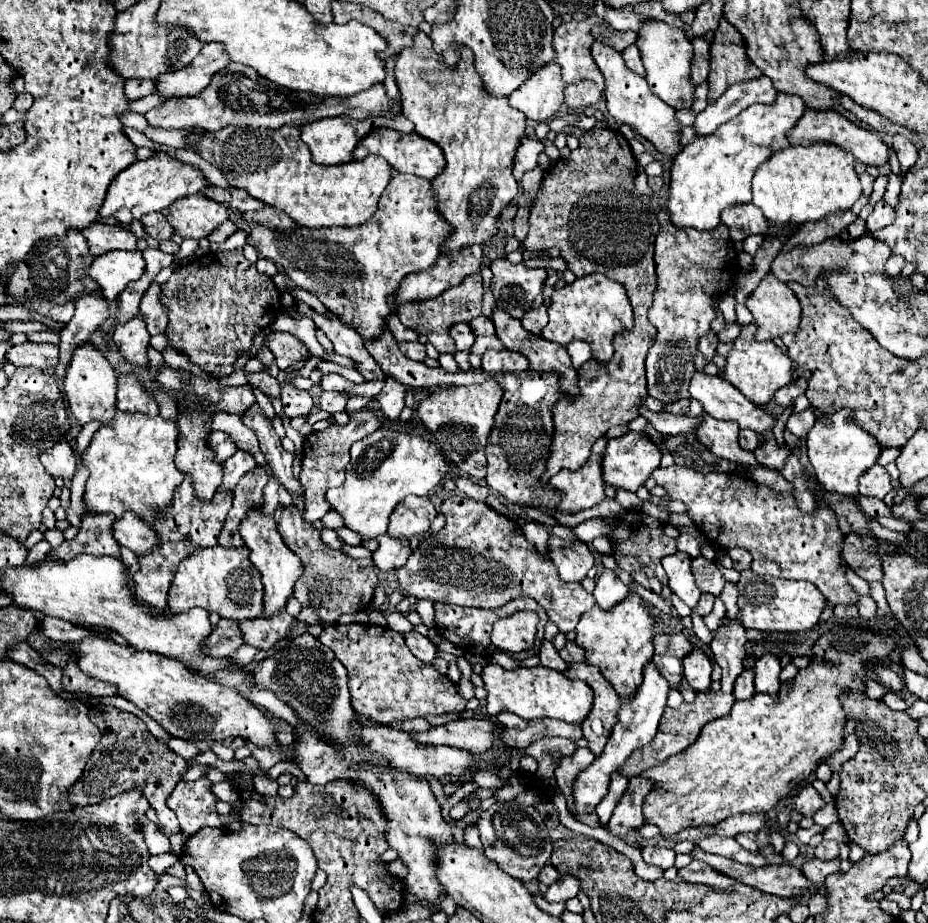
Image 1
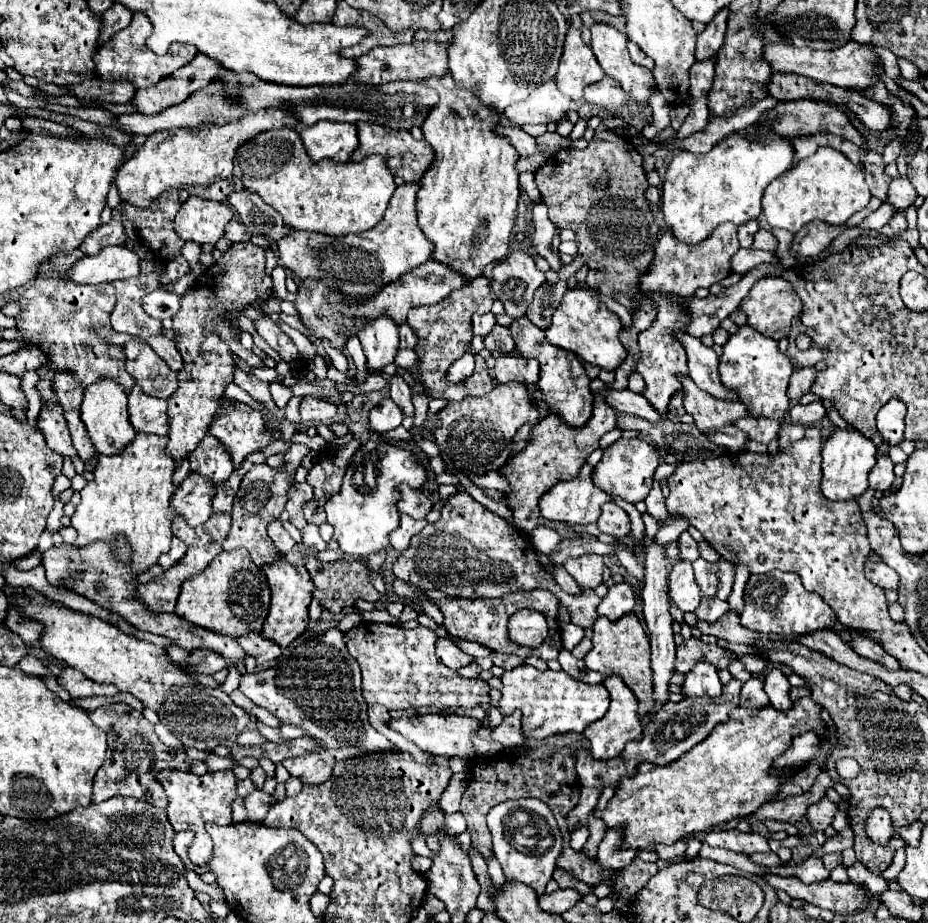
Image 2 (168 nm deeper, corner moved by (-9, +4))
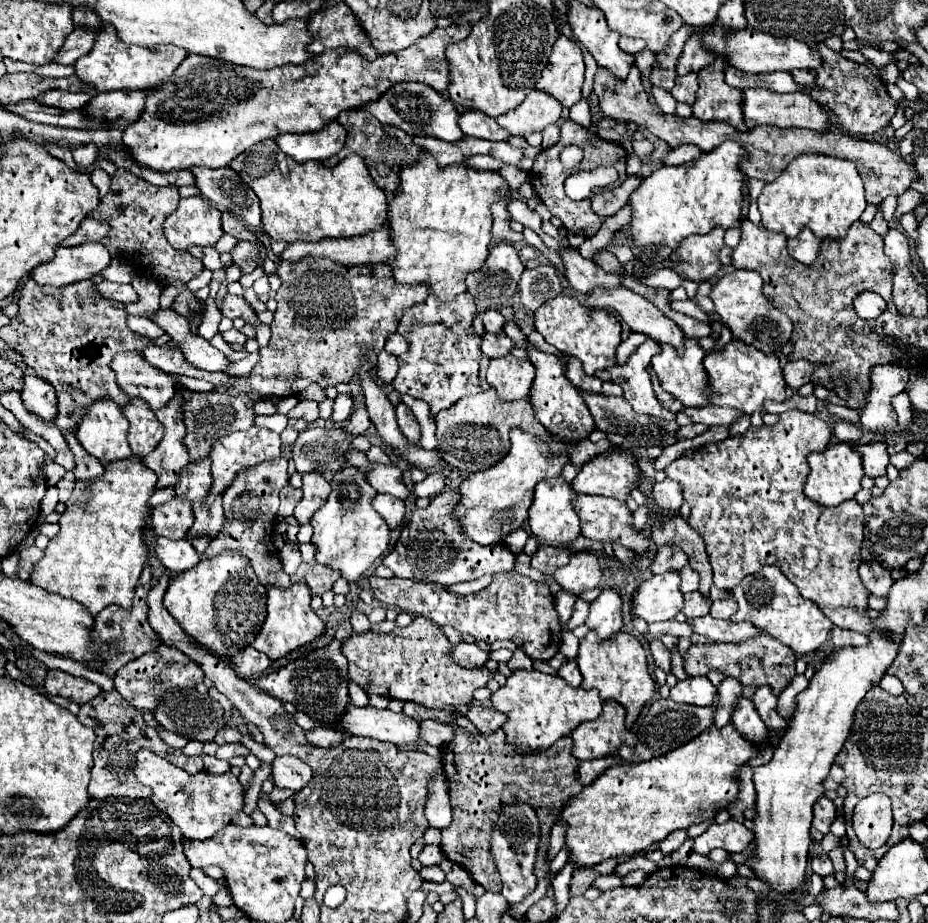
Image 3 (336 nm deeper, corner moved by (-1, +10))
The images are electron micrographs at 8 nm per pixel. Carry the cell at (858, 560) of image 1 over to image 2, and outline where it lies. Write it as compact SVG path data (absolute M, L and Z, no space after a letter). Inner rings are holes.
M868 560L866 566L864 566L864 572L866 572L866 578L870 582L874 582L876 586L884 588L884 590L898 590L898 574L894 570L890 570L890 566L886 566L884 562L872 562Z

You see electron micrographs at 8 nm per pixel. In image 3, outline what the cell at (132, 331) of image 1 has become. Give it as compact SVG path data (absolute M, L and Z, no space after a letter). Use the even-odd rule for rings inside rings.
M122 352L112 360L116 382L130 398L142 398L152 410L162 408L174 396L174 378L144 360L142 352Z

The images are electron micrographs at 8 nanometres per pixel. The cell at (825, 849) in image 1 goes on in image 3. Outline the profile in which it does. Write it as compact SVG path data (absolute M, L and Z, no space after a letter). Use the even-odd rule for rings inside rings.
M824 854L824 856L812 856L812 858L810 858L810 866L812 866L812 870L814 870L816 874L820 874L820 876L834 874L832 862L830 862L830 858L828 858L826 854Z

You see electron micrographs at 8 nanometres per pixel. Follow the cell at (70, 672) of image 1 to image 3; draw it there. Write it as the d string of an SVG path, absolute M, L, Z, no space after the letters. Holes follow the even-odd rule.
M48 670L44 688L48 694L58 694L58 696L70 698L78 704L86 704L86 700L90 702L92 698L96 698L102 692L102 688L98 684L94 684L86 678L72 676L62 670Z

